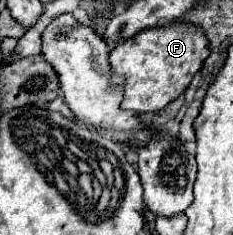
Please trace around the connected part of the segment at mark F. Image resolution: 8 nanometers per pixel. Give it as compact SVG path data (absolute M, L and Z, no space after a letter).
M173 22L167 26L147 28L109 52L109 62L115 70L115 80L125 80L125 98L121 108L135 112L157 112L187 90L195 72L209 56L209 42L195 24Z

